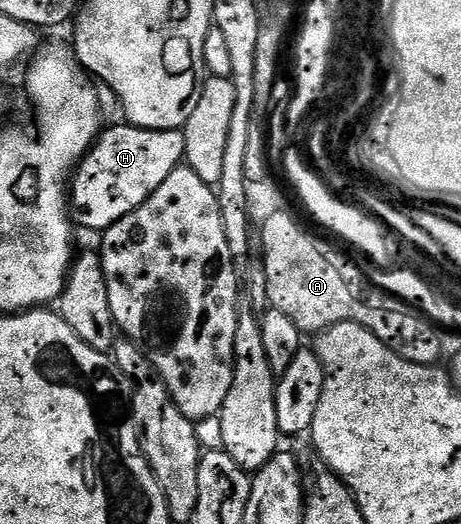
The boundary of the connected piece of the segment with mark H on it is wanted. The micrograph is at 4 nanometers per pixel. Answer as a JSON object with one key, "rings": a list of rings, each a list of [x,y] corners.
{"rings":[[[121,123],[103,128],[98,140],[90,146],[86,156],[78,162],[72,173],[72,184],[68,197],[78,210],[73,210],[72,217],[86,229],[105,231],[111,229],[124,215],[139,209],[144,202],[172,175],[174,169],[183,164],[186,155],[186,134],[182,129],[141,129],[129,123]]]}

